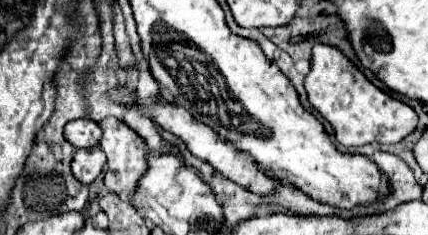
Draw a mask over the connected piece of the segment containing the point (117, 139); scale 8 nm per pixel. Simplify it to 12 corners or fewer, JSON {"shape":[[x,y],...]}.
{"shape":[[115,117],[99,121],[105,187],[131,197],[145,143]]}

